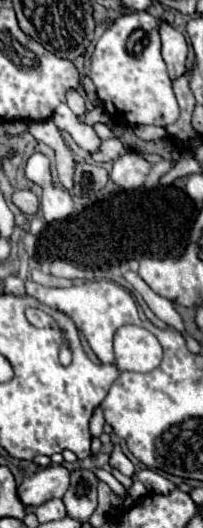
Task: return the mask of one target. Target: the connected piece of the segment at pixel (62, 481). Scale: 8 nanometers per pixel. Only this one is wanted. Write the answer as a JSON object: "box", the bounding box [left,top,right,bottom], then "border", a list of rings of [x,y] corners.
{"box":[19,464,71,506],"border":[[[59,464],[41,468],[19,486],[19,498],[25,506],[39,506],[51,498],[63,498],[69,488],[69,476],[71,472]]]}

